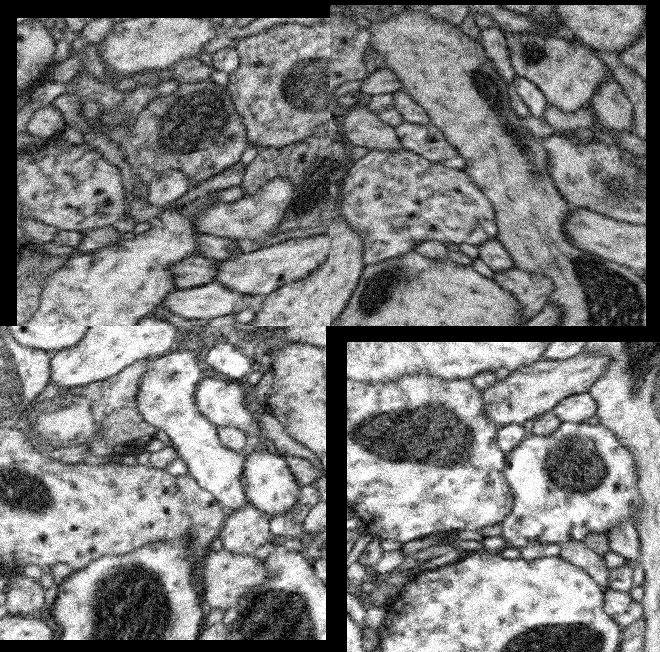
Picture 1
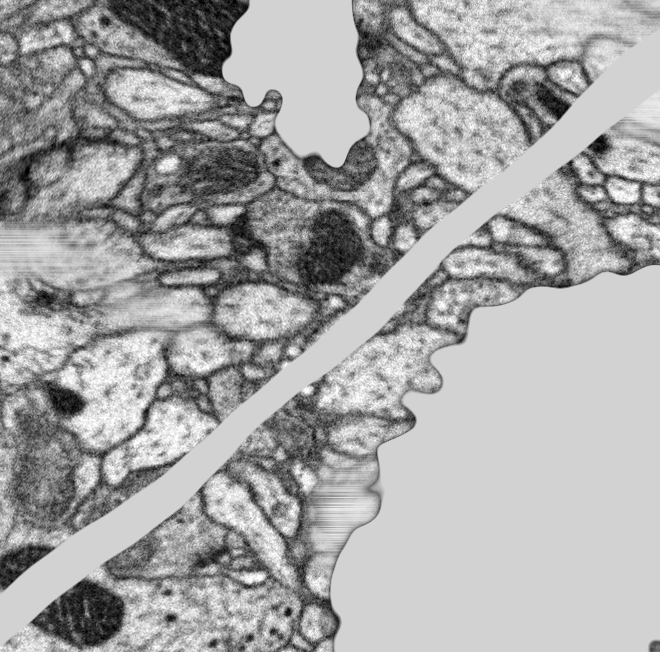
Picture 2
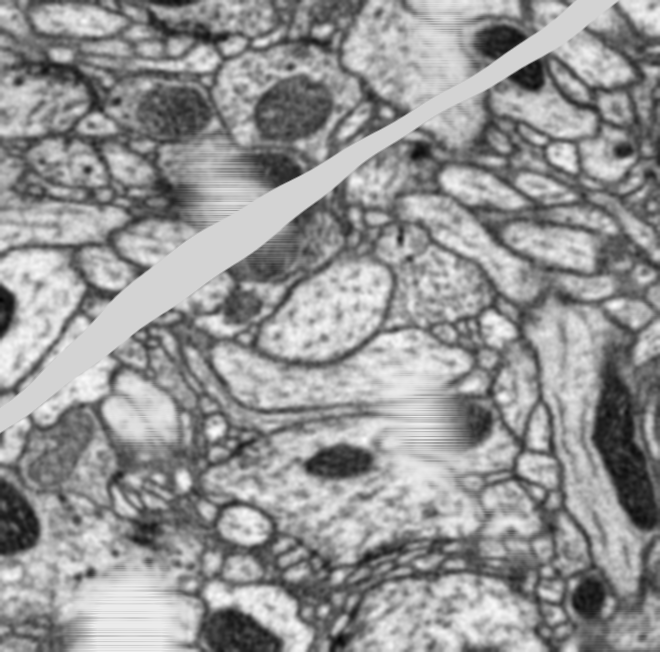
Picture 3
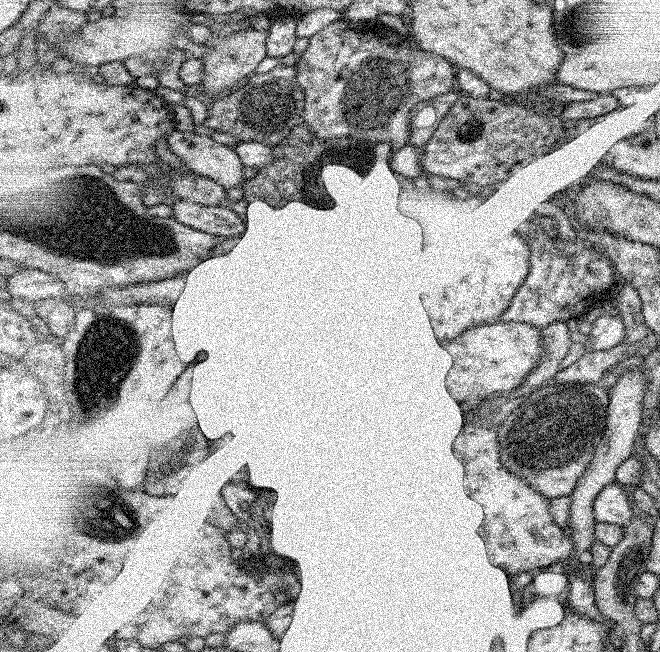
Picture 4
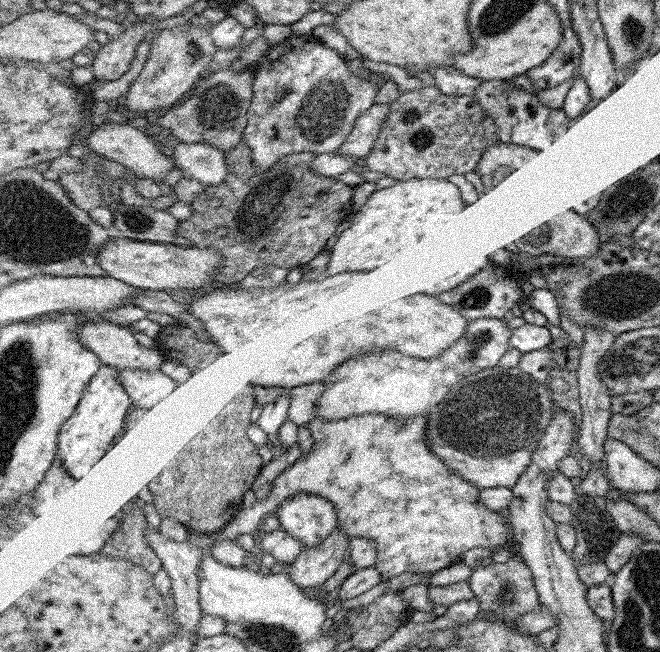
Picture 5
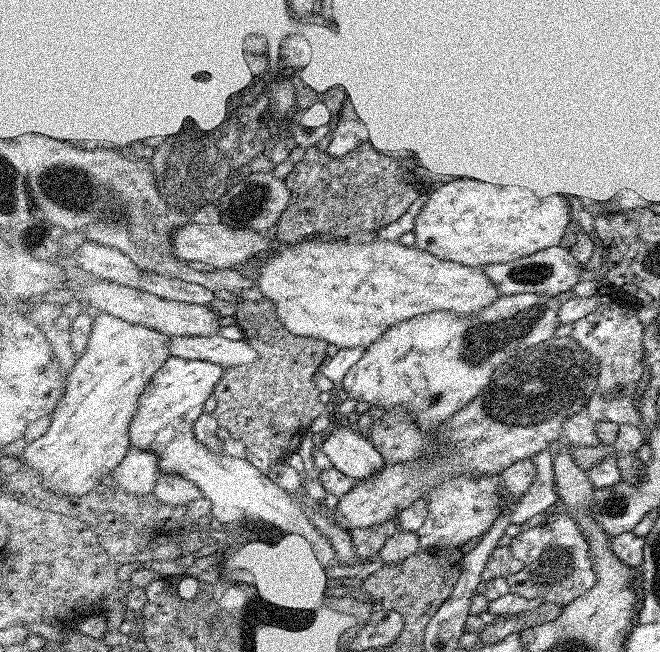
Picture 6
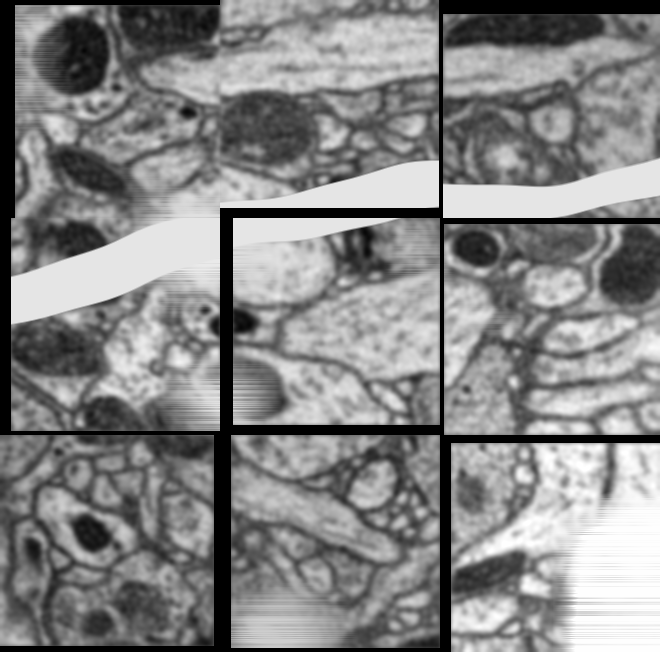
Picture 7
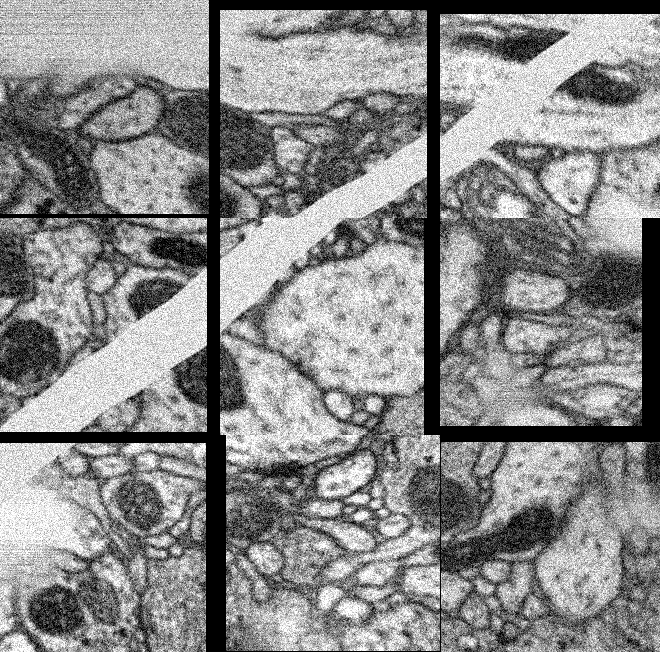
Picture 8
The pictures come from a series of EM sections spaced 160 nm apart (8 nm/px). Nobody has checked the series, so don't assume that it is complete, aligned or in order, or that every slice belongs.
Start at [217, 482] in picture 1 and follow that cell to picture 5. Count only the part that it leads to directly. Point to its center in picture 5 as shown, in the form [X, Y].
[152, 389]

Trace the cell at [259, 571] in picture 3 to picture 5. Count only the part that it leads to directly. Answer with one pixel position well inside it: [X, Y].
[317, 565]

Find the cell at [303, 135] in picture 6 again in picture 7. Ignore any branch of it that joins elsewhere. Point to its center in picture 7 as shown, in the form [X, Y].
[414, 125]

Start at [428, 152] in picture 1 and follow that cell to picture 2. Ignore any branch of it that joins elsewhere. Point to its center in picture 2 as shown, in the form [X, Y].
[549, 261]

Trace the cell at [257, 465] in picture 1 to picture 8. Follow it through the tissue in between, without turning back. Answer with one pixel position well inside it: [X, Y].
[339, 480]

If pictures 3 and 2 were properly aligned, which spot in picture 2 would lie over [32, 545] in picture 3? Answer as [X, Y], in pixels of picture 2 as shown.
[120, 633]

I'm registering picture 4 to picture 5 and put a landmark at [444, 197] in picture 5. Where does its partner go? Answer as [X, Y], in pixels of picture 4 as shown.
[518, 236]

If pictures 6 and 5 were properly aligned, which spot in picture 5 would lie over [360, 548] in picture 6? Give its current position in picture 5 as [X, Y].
[318, 600]

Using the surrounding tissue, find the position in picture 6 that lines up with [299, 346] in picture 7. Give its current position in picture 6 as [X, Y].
[445, 293]

